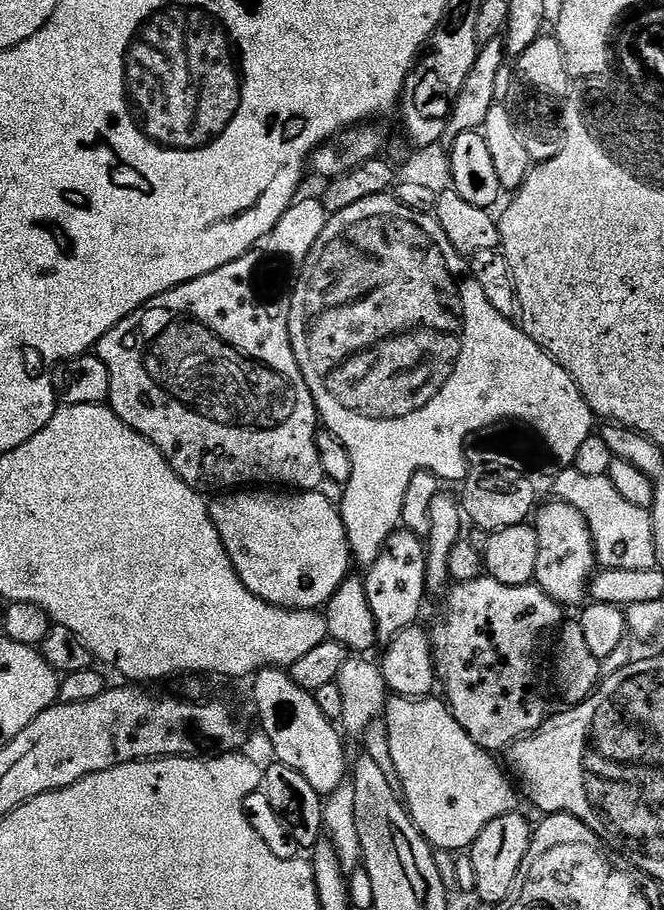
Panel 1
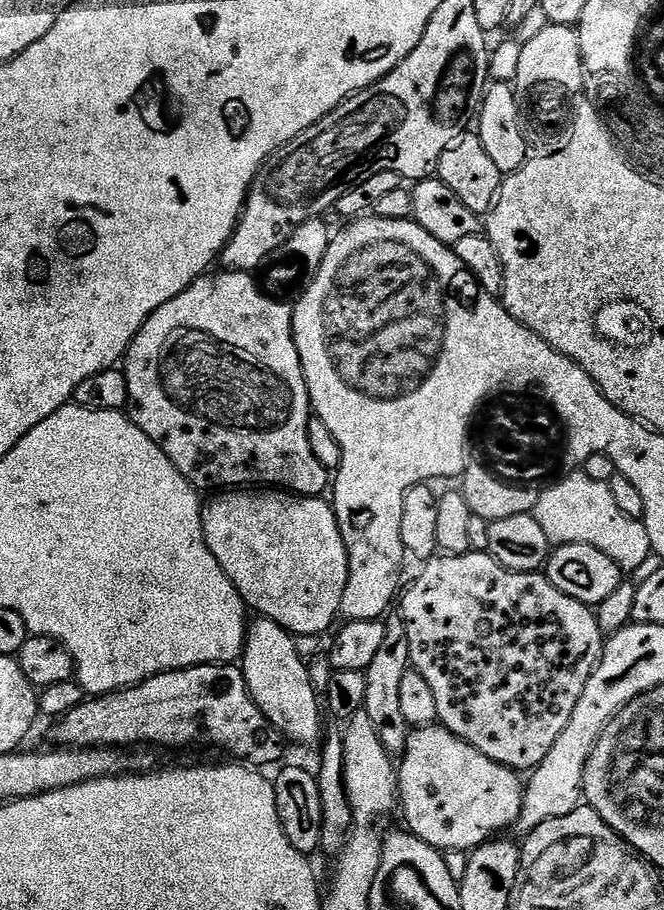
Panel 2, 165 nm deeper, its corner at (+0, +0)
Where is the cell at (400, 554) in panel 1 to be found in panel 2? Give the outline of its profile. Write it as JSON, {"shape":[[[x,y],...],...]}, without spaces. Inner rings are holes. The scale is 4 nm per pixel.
{"shape":[[[392,614],[387,617],[384,624],[386,638],[382,641],[382,647],[379,648],[378,654],[374,657],[374,662],[363,672],[366,678],[366,702],[364,703],[364,712],[374,722],[374,731],[377,732],[378,738],[382,741],[382,746],[394,757],[403,757],[406,750],[406,742],[410,726],[406,722],[406,717],[402,715],[400,708],[400,684],[402,678],[410,670],[410,661],[408,651],[410,642],[406,634],[406,626],[399,615]]]}

